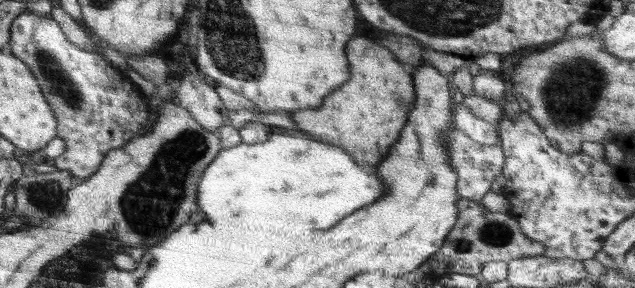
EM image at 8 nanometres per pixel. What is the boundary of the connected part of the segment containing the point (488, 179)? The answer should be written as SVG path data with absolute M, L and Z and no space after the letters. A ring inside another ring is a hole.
M453 128L445 136L445 141L447 142L447 151L451 158L451 165L455 168L458 175L457 200L464 198L480 203L484 194L490 192L490 186L492 186L496 176L500 176L502 168L504 168L505 156L502 147L499 144L494 146L480 144L457 128Z

